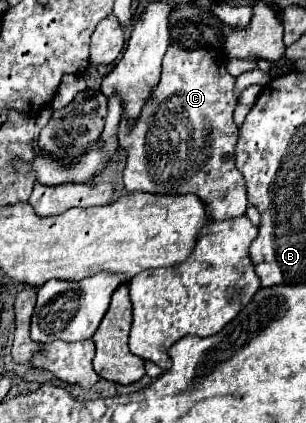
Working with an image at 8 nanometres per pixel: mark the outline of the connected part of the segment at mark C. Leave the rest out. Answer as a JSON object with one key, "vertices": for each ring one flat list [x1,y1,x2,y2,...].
{"vertices":[[172,40,166,56,162,78,148,102,142,108,142,116,134,128,126,128,120,122,120,146,128,152,128,162,124,170,124,184,130,192,150,192,150,194,196,194,210,212,210,220,222,222,246,212,246,186,240,170,234,166,234,148,238,138,238,128,232,120,234,106,234,76,226,72,226,58,216,58,214,50,184,50,176,40]]}

